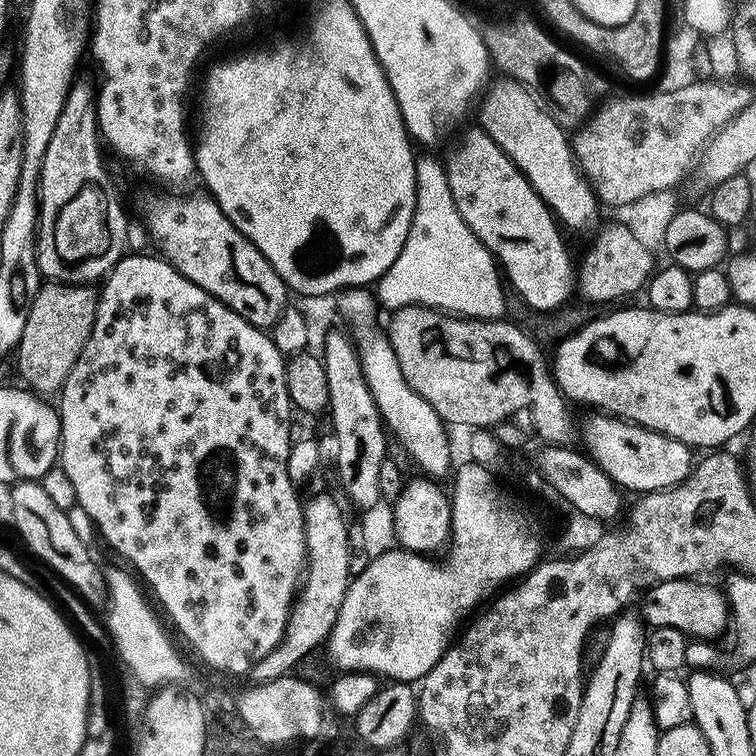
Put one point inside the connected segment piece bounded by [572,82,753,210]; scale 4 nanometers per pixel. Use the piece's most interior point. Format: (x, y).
(629, 149)

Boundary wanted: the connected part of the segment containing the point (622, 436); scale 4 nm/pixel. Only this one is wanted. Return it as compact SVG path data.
M588 414L579 425L579 435L584 436L583 447L594 463L611 478L616 487L625 493L651 494L667 492L686 483L694 469L693 449L660 432L652 432L638 424L607 414Z

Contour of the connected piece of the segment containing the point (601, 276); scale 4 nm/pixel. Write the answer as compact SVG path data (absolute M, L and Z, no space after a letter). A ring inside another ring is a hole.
M619 222L605 223L595 233L596 241L588 248L584 261L578 264L578 292L592 304L612 304L624 300L635 292L643 293L654 276L654 252L646 249Z

